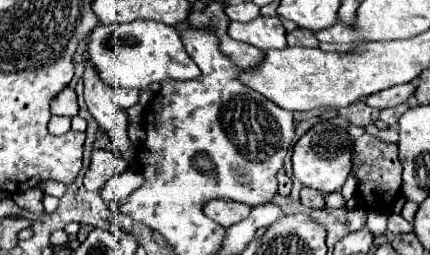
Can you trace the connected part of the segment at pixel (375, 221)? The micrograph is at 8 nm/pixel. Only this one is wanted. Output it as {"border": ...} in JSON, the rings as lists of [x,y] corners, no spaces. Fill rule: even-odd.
{"border":[[[370,210],[366,226],[370,232],[374,232],[374,236],[378,236],[378,234],[386,232],[386,220],[388,220],[388,214],[380,214],[376,210]]]}

